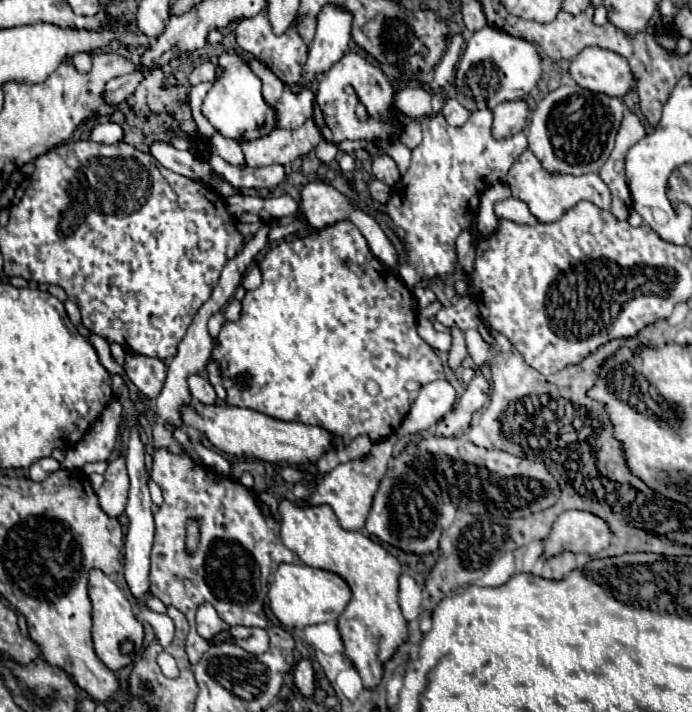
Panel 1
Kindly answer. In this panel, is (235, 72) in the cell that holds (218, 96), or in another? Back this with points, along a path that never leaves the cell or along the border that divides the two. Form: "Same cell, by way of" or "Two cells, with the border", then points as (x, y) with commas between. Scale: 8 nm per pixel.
Same cell, by way of (225, 97)

